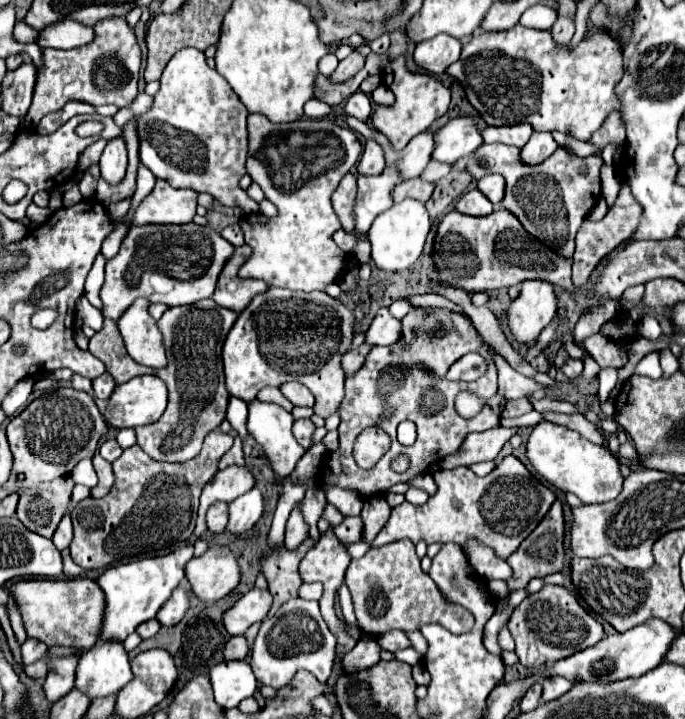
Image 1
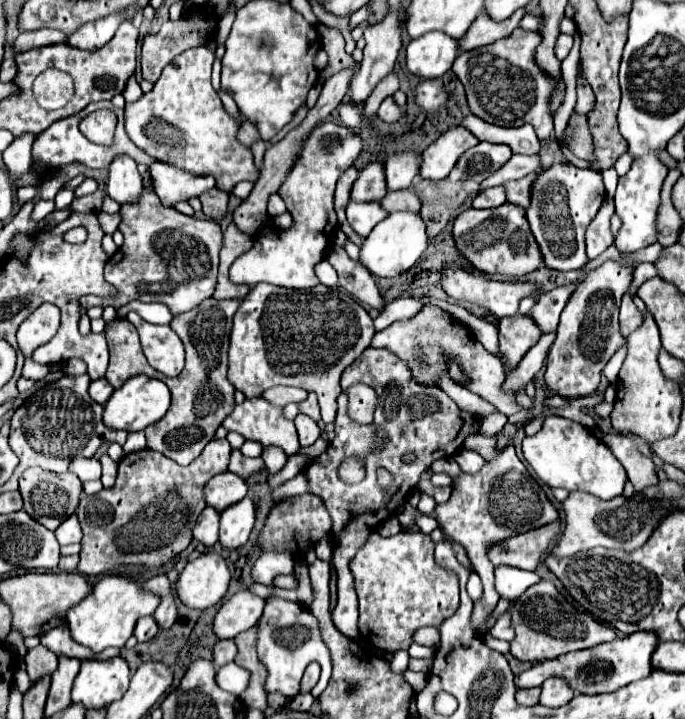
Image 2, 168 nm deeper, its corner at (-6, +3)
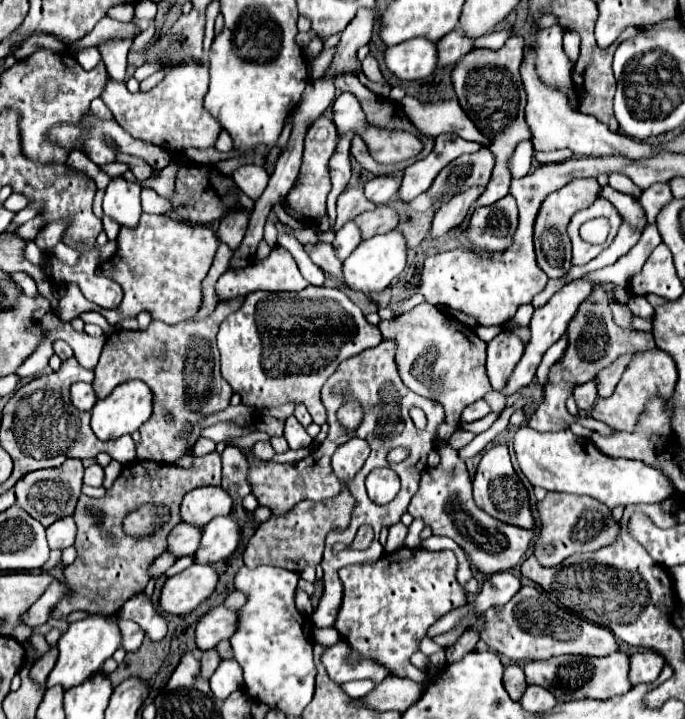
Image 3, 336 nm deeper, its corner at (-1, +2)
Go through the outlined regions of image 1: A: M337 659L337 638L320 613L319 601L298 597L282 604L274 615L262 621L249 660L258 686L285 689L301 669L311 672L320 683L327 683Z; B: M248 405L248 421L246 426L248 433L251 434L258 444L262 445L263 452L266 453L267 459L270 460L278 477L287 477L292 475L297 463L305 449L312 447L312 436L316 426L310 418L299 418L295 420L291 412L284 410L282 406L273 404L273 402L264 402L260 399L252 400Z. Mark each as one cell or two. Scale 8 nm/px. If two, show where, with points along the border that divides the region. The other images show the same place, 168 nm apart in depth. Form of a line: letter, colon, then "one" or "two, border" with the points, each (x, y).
A: one
B: two, border (295, 420), (291, 428), (292, 435), (305, 448)

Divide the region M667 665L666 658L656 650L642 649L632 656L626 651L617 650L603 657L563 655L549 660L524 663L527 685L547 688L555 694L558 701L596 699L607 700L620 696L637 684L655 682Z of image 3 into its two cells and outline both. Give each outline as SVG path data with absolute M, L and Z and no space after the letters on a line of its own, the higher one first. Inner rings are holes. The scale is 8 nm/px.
M642 649L630 658L631 685L655 682L667 665L666 658L656 650Z
M617 650L603 657L563 655L549 660L524 663L524 673L527 685L537 685L547 688L555 694L558 701L596 699L607 700L620 696L632 687L630 679L630 654Z

